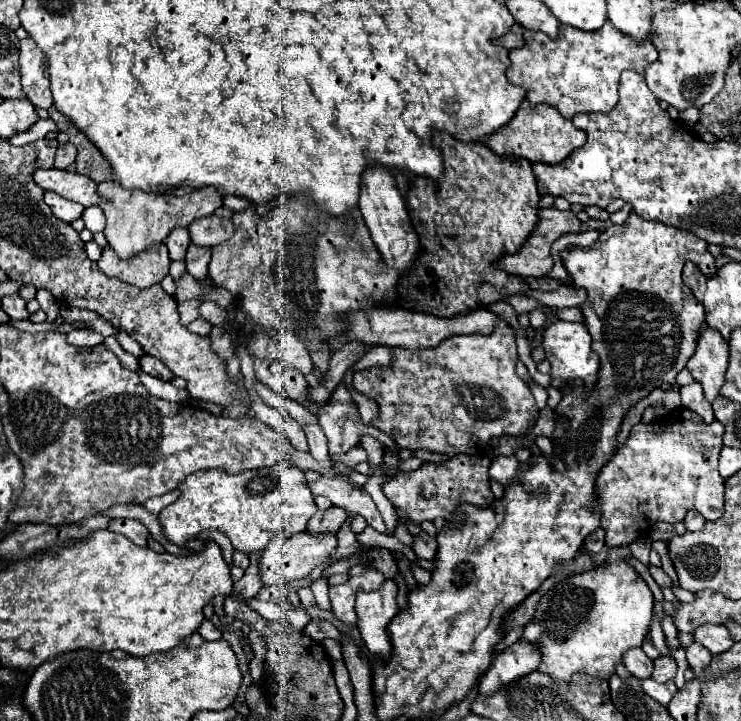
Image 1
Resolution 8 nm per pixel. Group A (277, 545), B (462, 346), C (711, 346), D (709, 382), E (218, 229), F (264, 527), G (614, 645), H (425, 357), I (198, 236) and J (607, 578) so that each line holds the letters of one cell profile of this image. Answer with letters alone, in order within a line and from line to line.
A
B H
C D
E I
F
G J

